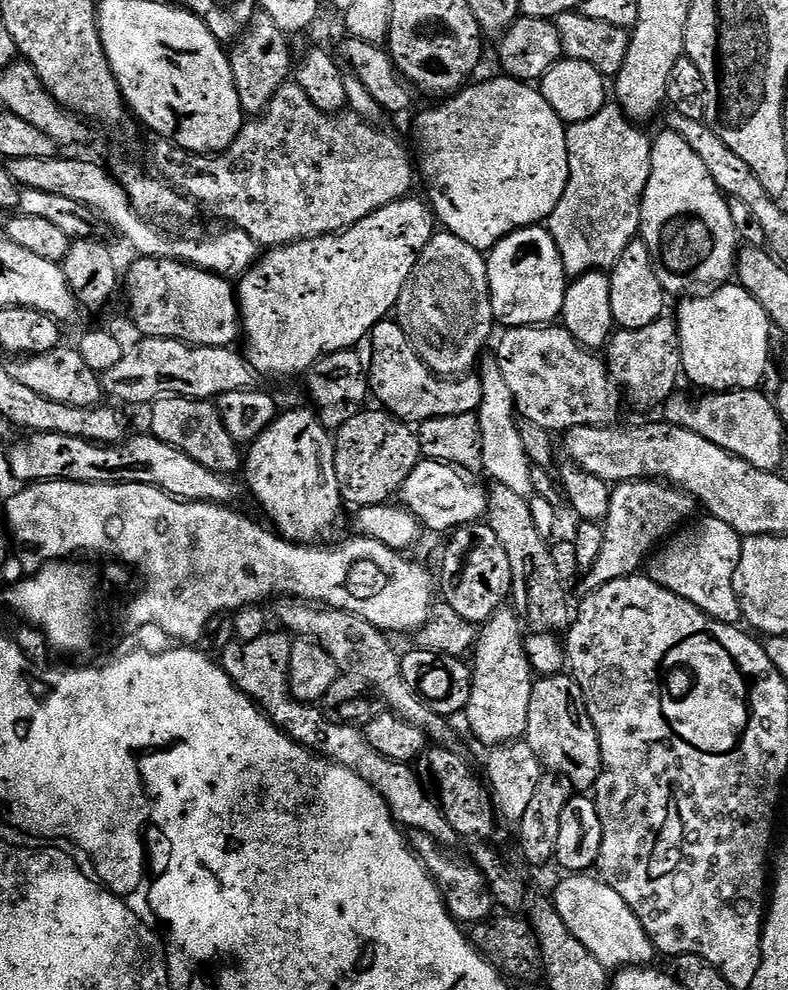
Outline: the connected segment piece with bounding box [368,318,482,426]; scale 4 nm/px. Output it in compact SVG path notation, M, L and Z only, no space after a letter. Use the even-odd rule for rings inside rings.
M385 318L372 327L370 345L372 360L368 364L371 395L383 411L391 412L406 424L418 426L430 418L476 412L482 402L479 375L465 374L459 379L445 378L432 372L416 352L415 343L400 329L395 319Z

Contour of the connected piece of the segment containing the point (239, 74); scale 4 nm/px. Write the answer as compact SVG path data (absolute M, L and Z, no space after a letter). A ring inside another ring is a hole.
M257 14L248 31L235 41L236 49L231 49L230 59L234 86L245 113L263 113L280 87L289 83L294 72L294 56L292 60L292 48L288 45L288 40L286 33L269 16Z

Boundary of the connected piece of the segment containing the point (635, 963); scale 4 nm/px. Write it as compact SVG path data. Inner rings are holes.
M568 874L556 888L554 903L562 922L566 922L566 930L602 962L609 970L621 968L638 968L648 966L657 959L658 953L652 939L642 930L642 922L630 910L626 898L618 894L606 881L592 874Z

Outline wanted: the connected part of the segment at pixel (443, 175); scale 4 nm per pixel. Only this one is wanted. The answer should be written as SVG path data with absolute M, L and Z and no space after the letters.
M503 78L503 79L504 79L504 80L488 80L488 81L486 81L486 82L485 82L485 84L476 84L476 85L474 85L474 84L475 84L475 83L473 83L473 84L472 84L472 85L471 85L471 86L468 86L468 87L465 87L465 88L464 88L464 89L463 89L463 90L461 90L461 91L459 91L459 92L457 92L457 93L455 93L455 95L453 95L453 96L452 96L452 97L451 97L451 98L448 98L448 99L445 99L445 100L444 100L444 101L443 101L443 102L440 102L440 103L444 103L444 102L445 102L445 104L440 104L440 105L438 105L438 106L437 106L437 108L428 108L428 109L426 109L426 110L425 110L425 112L424 112L424 113L422 113L422 114L421 114L421 116L420 116L420 117L418 117L418 118L417 118L417 120L416 120L416 121L414 121L414 122L413 122L413 124L412 124L412 140L413 140L413 142L414 142L414 143L416 143L416 152L415 152L415 148L414 148L414 160L415 160L415 163L416 163L416 164L417 164L417 165L418 165L418 176L419 176L419 179L420 179L420 176L421 176L421 178L422 178L422 179L424 179L424 188L425 188L425 190L426 190L426 191L428 191L428 196L427 196L427 195L426 195L426 200L427 200L427 203L428 203L428 204L429 204L429 205L430 205L430 207L431 207L431 209L432 209L432 211L433 211L433 213L434 213L434 216L435 216L435 219L436 219L436 220L437 220L437 221L439 221L439 223L440 223L440 220L441 220L441 222L442 222L442 223L444 223L444 224L441 224L441 225L442 225L442 228L443 228L443 231L445 231L445 232L449 232L449 233L450 233L450 234L454 234L454 235L455 235L455 236L457 236L457 237L458 237L458 238L462 238L462 242L470 242L470 246L474 246L474 247L475 247L475 248L476 248L476 249L478 249L478 250L479 250L479 251L480 251L480 252L482 252L482 253L487 253L487 252L488 252L488 251L489 251L489 250L491 250L491 249L492 249L492 247L493 247L493 246L494 246L494 245L495 245L495 244L497 244L497 243L498 243L498 242L499 242L499 241L500 241L500 240L501 240L501 239L502 239L502 238L506 238L506 237L507 237L507 236L508 236L508 235L509 235L509 234L510 234L510 233L511 233L511 232L516 232L516 231L518 231L518 229L519 229L519 228L531 228L531 227L533 227L533 226L540 226L540 225L543 225L543 224L544 224L544 223L545 223L545 221L547 221L547 218L548 218L548 215L549 215L549 214L551 214L551 212L552 212L552 211L553 211L553 210L554 210L554 206L558 206L558 202L562 202L562 194L563 194L563 193L564 193L564 191L565 191L565 190L566 190L566 182L567 182L567 181L568 181L568 175L569 175L569 174L570 174L570 166L569 166L569 165L568 165L568 151L567 151L567 150L566 150L566 125L565 125L565 123L564 123L564 121L563 121L563 120L560 120L560 119L559 119L559 118L558 118L558 114L554 114L554 110L550 110L550 102L546 102L546 98L542 98L542 94L541 94L541 93L540 93L540 91L538 91L538 90L537 90L537 89L536 89L536 88L535 88L535 87L533 87L533 85L532 85L532 84L531 84L531 83L528 83L528 82L525 82L525 81L523 81L523 80L514 80L514 79L511 79L511 78Z

